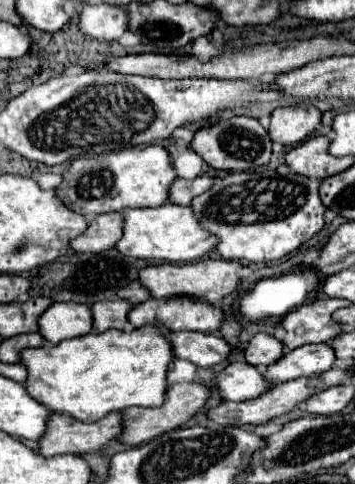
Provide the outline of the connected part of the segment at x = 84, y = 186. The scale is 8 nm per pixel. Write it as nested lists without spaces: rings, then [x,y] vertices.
[[[149,145],[143,149],[125,149],[119,153],[107,153],[99,157],[75,159],[63,181],[55,189],[57,197],[67,201],[71,211],[91,217],[111,211],[123,211],[127,207],[159,207],[167,201],[171,181],[175,181],[171,157],[161,145]]]

